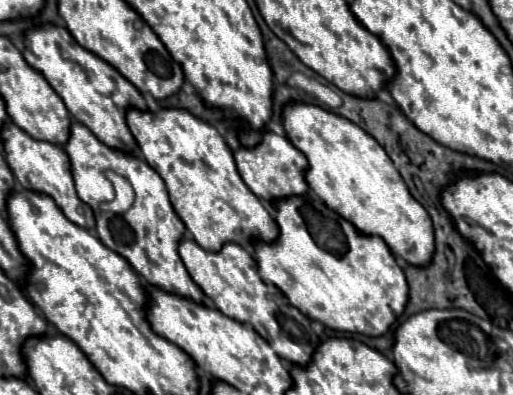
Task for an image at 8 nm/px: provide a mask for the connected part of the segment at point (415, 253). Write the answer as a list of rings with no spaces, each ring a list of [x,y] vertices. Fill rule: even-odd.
[[[294,102],[284,108],[284,130],[286,130],[286,138],[308,160],[310,168],[306,172],[306,180],[310,188],[316,192],[316,196],[320,196],[326,202],[330,210],[338,212],[344,220],[354,224],[358,232],[366,236],[380,236],[390,246],[390,250],[398,254],[402,260],[406,260],[408,264],[418,268],[430,266],[432,254],[434,254],[432,220],[428,212],[424,210],[424,206],[410,194],[406,182],[402,180],[400,172],[394,168],[392,160],[386,156],[384,148],[368,132],[362,132],[362,128],[358,128],[356,124],[352,124],[350,120],[334,112],[328,112],[314,104],[302,104],[302,102]]]

